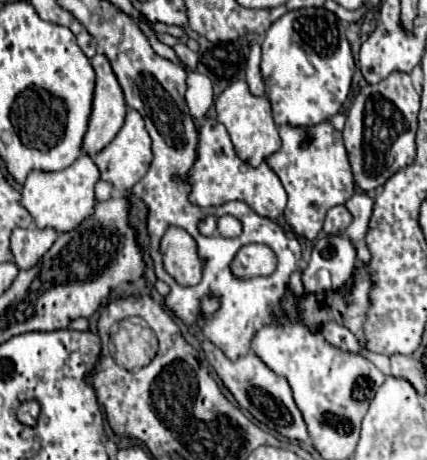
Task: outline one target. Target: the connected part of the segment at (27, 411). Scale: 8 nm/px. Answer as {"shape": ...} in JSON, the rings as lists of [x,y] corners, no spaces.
{"shape":[[[35,400],[23,402],[17,410],[17,418],[27,426],[33,426],[37,422],[37,416],[39,416],[39,404]]]}

